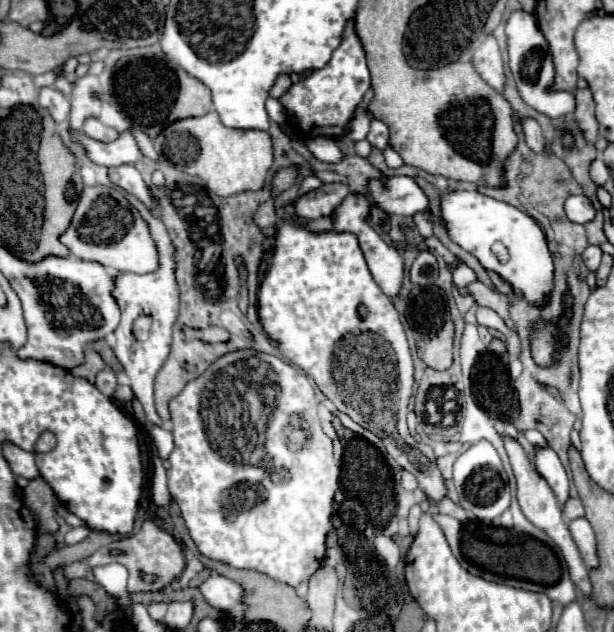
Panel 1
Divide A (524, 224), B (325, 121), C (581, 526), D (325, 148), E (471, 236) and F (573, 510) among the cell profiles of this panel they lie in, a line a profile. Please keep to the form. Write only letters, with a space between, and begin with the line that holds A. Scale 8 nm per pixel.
A E
B
C
D
F

